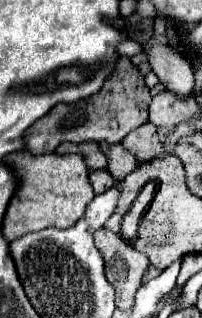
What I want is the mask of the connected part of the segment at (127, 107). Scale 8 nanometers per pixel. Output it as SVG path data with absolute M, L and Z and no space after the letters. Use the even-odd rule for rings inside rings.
M119 56L113 72L109 74L109 78L105 80L105 84L97 94L87 96L87 100L77 100L73 104L55 104L51 112L47 112L41 120L31 124L23 136L25 150L31 154L51 154L57 148L57 144L65 140L69 142L105 140L109 144L117 144L131 130L139 128L149 120L149 104L151 104L151 94L149 94L149 88L145 86L141 72L127 56ZM111 118L117 118L119 122L117 130L109 128Z

